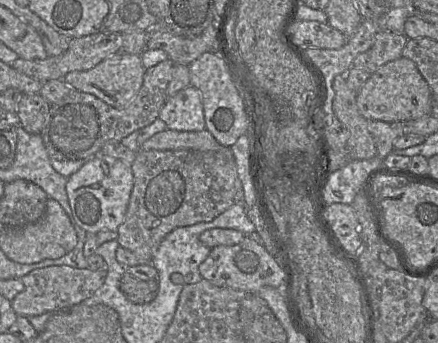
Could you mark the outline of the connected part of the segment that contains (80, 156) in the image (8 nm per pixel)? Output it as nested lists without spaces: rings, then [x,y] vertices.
[[[168,58],[146,69],[143,84],[137,95],[121,109],[79,90],[72,90],[60,102],[51,104],[40,133],[50,158],[87,161],[99,155],[106,142],[121,142],[130,133],[154,122],[167,100],[167,87],[172,78],[173,65],[173,61]]]

